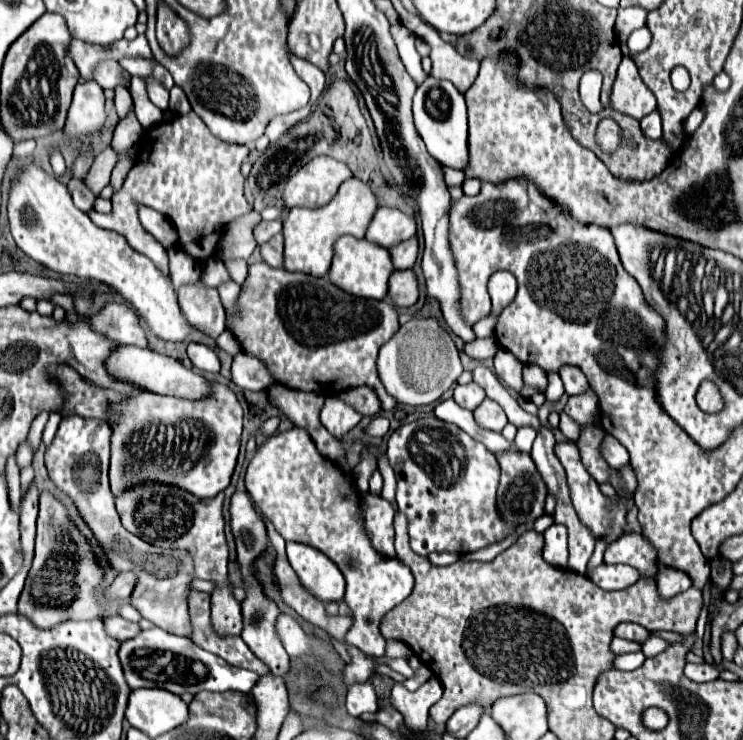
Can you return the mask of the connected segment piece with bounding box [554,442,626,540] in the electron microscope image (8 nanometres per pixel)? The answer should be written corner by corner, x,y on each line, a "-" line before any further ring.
560,442
554,446
554,454
558,456
558,460
562,462
566,474
568,474
568,486
570,486
570,498
574,504
574,510
580,518
580,522
584,526
588,526
588,530
596,536
596,538
610,538
616,540
618,536
624,534
626,528
626,500
608,500
608,496
604,496
596,484
596,480
586,472
586,468
580,462
580,454
578,454
578,446
576,442

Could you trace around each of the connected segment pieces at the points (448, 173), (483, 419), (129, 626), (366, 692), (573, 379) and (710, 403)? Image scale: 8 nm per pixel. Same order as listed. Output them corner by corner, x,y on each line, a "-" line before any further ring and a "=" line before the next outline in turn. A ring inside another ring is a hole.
442,166
442,172
444,172
444,180
446,180
448,186
462,186
462,182
464,182
464,174
462,174
460,170
=
484,398
482,400
482,404
474,410
474,418
476,418
476,424
480,428
492,430
492,432
502,432
502,428
508,424
502,406
496,404
490,398
=
106,616
102,622
104,622
106,634
116,638
118,642
124,642
124,640
128,640
128,638
132,638
132,636
136,636
140,632
138,624
128,622
128,620
120,618
120,616
=
362,682
362,684
354,684
348,688
346,710
350,716
358,718
364,712
376,712
378,710
376,706
378,706
378,698
376,698
372,684
=
562,366
560,368
560,378
564,382
564,388
566,388
566,394
572,396
572,394
580,394
586,390
588,386
588,380
584,378
582,370
578,370
576,366
=
702,382
700,390
696,394
696,400
698,400
698,406
706,412
718,412
724,406
720,392
716,390
716,386
712,386
712,382

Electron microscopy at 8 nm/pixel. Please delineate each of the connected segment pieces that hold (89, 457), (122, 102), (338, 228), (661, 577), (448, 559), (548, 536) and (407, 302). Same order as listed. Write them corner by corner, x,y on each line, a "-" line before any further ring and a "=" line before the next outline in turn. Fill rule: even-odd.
66,416
62,418
58,432
54,436
52,446
46,450
46,468
50,480
62,490
72,504
76,506
82,520
88,524
96,540
100,542
108,568
116,572
134,572
136,586
130,594
130,604
142,614
142,618
150,620
154,626
178,634
190,634
188,622
188,606
186,594
188,584
192,582
192,558
186,552
176,550
160,550
138,536
130,534
122,524
114,508
114,496
108,486
108,460
110,460
110,428
106,422
80,418
80,416
=
116,86
114,88
114,102
116,102
116,110
118,110
120,118
124,118
132,110
132,106
134,106
132,96
130,96
130,92
124,86
=
358,178
346,180
336,196
330,200
330,204
322,208
292,208
284,220
282,236
284,236
284,264
282,268
288,272
304,272
310,276
326,276
328,266
332,262
332,246
334,242
350,234
354,238
364,238
364,230
368,228
368,222
372,220
372,214
376,212
378,202
376,196
364,182
=
660,568
660,574
656,574
656,582
658,582
658,590
662,594
662,598
672,598
678,592
684,592
692,586
692,578
676,568
=
432,552
432,554
428,554
428,560
430,560
430,564
436,564
436,566
444,566
444,564
452,564
452,562
456,562
460,556
456,556
456,554
438,554
438,552
=
552,524
544,532
544,560
554,567
566,568
568,562
568,531
562,524
=
394,270
388,280
388,298
394,306
412,306
418,300
418,282
412,270

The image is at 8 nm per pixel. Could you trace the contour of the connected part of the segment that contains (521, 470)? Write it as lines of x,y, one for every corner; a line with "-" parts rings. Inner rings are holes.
506,450
496,454
502,476
500,476
500,488
498,488
498,510
506,522
524,526
534,522
538,516
544,514
544,500
546,500
546,484
532,460
530,454
518,452
518,450

